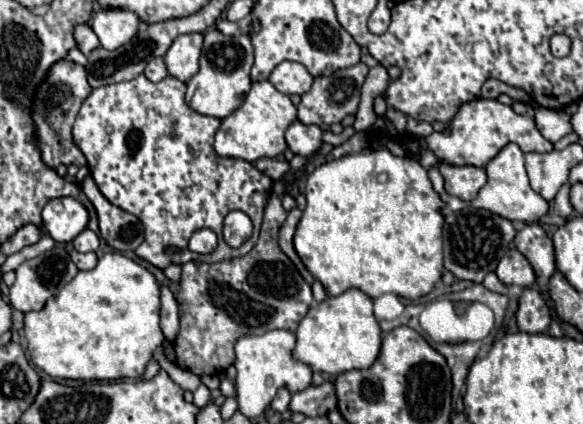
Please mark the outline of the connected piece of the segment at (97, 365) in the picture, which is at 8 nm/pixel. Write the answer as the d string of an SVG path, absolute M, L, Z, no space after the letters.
M120 252L104 254L96 268L78 272L58 296L46 300L42 310L30 310L24 314L24 336L28 340L30 360L36 368L52 378L60 380L120 380L140 378L152 352L162 344L164 334L160 330L160 286L154 274L142 264Z

